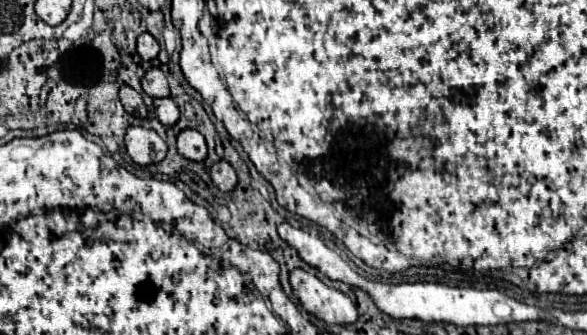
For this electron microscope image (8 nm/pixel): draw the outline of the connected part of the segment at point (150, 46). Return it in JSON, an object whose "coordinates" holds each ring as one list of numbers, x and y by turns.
{"coordinates":[[142,33,136,41,136,49,144,61,152,61,158,55,158,41,150,33]]}

